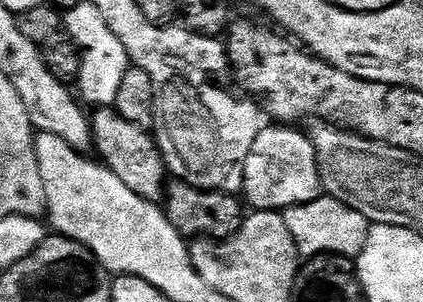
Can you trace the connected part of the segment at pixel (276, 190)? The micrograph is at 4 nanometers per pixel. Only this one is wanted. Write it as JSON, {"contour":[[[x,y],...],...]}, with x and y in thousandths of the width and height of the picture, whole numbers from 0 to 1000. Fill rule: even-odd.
{"contour":[[[693,414],[619,417],[612,454],[603,454],[603,480],[593,480],[593,507],[584,507],[579,626],[574,636],[577,669],[586,682],[591,672],[591,689],[598,699],[650,699],[664,705],[671,702],[676,685],[733,672],[761,656],[761,646],[759,553],[749,540],[749,497],[738,457],[723,437],[719,447],[712,427]]]}

